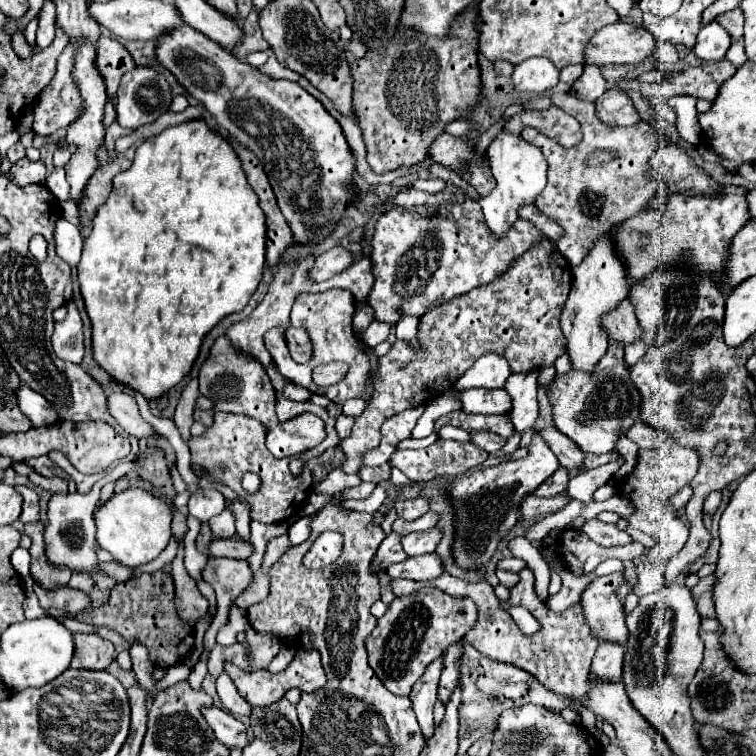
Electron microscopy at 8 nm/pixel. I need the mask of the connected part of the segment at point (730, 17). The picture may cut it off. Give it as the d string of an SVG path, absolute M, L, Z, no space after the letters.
M734 9L734 11L728 11L720 17L716 17L716 21L730 33L732 41L740 41L742 39L742 25L744 25L744 17L742 17L742 11L740 9Z

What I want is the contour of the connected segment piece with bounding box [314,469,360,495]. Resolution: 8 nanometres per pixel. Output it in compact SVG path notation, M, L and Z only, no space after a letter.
M336 469L320 485L314 487L314 493L330 493L330 495L336 495L338 491L344 491L348 487L356 487L358 483L360 483L358 473L344 475L340 469Z

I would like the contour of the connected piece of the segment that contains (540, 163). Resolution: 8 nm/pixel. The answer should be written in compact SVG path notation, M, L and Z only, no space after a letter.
M500 129L488 145L486 157L496 179L496 189L488 197L478 199L478 203L482 205L484 219L492 235L502 237L516 223L518 209L524 203L534 203L538 193L542 193L547 182L548 164L540 149L524 141L520 135L512 135L504 129Z

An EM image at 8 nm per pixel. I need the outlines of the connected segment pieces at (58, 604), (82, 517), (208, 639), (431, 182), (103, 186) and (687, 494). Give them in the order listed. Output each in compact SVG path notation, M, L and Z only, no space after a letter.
M34 585L34 591L42 603L44 609L62 609L70 617L76 617L78 613L86 611L90 607L90 597L84 595L82 591L74 591L70 587L56 589L56 593L44 593Z
M139 439L139 450L133 461L121 463L110 473L102 477L90 493L80 495L80 493L52 493L48 501L48 523L44 527L44 541L46 541L46 559L54 567L68 567L70 571L78 573L88 573L94 581L94 585L106 593L110 593L118 581L104 575L100 571L100 561L96 557L96 523L94 523L94 509L100 499L100 489L108 482L116 481L128 474L135 467L135 462L145 452L147 439Z
M210 557L202 569L202 579L214 587L218 599L216 617L204 635L204 653L208 655L216 645L216 633L228 623L230 603L250 585L252 571L246 561Z
M428 177L428 179L416 179L414 181L414 187L416 189L422 189L422 191L428 191L428 193L440 193L444 189L444 181L442 179L436 179L436 177Z
M118 155L116 161L108 163L108 165L100 165L94 175L88 179L86 189L82 191L82 197L78 201L78 213L80 213L80 225L82 231L88 235L88 231L92 229L92 219L96 209L108 199L110 189L112 189L112 179L126 171L130 167L130 161L124 155Z
M684 487L684 489L680 489L680 491L670 499L670 503L672 503L676 509L684 509L686 503L690 501L690 497L692 497L692 489L690 489L690 487Z

